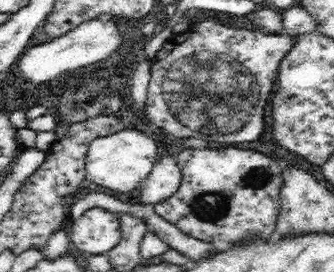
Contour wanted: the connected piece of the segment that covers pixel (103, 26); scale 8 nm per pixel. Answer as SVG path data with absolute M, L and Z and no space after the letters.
M97 18L81 23L79 27L67 31L65 35L38 44L32 42L29 49L19 57L20 81L43 83L52 81L65 71L77 69L105 59L123 43L121 29L115 19Z

